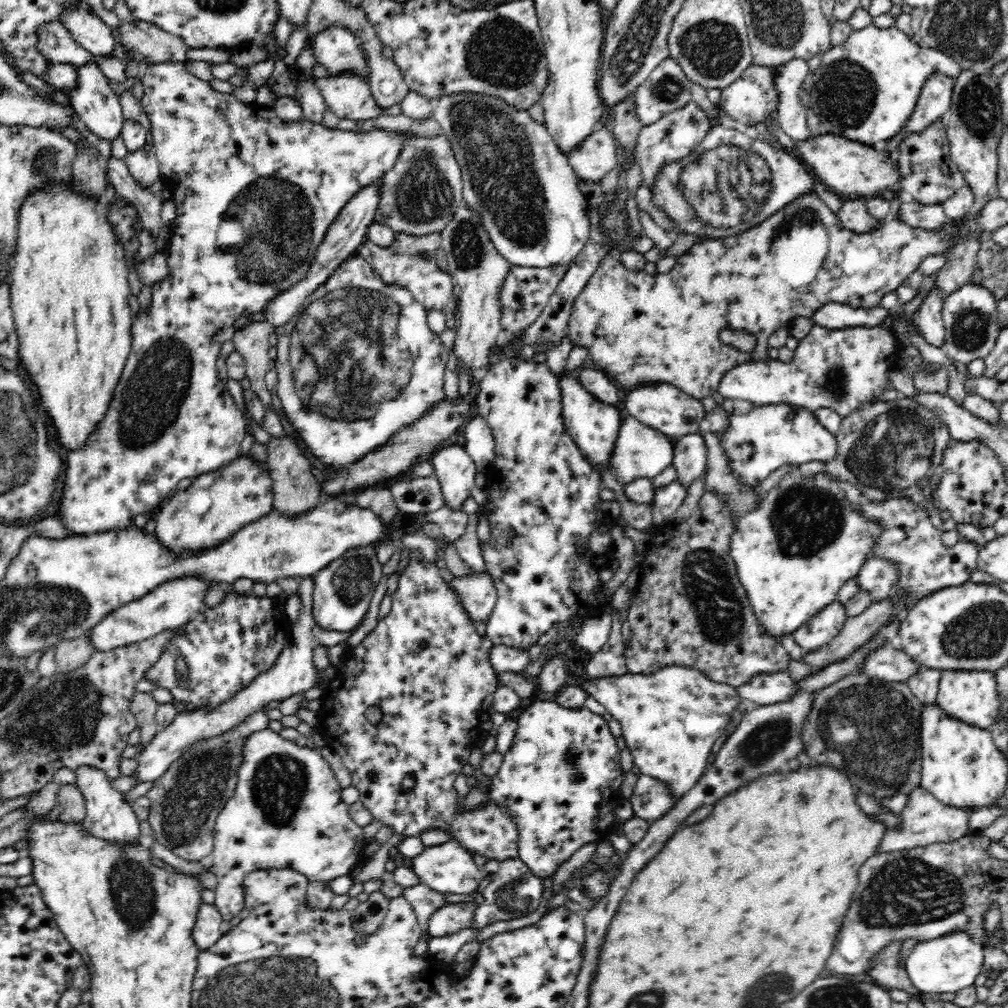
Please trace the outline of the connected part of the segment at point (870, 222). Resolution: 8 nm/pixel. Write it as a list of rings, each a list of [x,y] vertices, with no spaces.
[[[861,199],[844,201],[837,215],[844,229],[856,234],[871,233],[878,230],[882,224],[882,221],[868,212],[867,204]]]

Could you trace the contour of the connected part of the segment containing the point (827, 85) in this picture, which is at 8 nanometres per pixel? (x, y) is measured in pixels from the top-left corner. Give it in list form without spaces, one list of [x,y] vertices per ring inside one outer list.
[[[866,26],[852,32],[842,45],[831,47],[821,56],[820,65],[811,75],[809,112],[820,120],[822,132],[872,146],[882,140],[891,140],[905,128],[916,109],[922,87],[931,74],[945,74],[955,79],[962,71],[963,68],[954,59],[938,50],[924,48],[921,43],[910,40],[894,26],[889,28]]]

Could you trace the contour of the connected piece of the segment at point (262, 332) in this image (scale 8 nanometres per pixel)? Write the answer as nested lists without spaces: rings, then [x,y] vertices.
[[[265,321],[246,324],[232,338],[235,350],[245,360],[245,373],[251,390],[259,397],[264,411],[271,409],[272,393],[266,385],[266,372],[272,367],[270,348],[274,342],[274,326]]]

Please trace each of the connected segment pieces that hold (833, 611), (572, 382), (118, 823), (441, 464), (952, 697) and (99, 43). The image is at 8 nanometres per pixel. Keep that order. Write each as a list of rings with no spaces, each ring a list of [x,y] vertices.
[[[832,602],[793,632],[794,640],[806,651],[816,651],[828,644],[847,621],[845,604]]]
[[[577,371],[572,376],[559,375],[559,383],[561,386],[561,405],[566,432],[576,447],[580,449],[580,453],[589,460],[589,464],[595,467],[601,474],[604,472],[614,472],[612,469],[612,451],[617,441],[621,424],[623,423],[622,415],[615,406],[603,403],[590,395],[582,383],[576,377]]]
[[[81,766],[75,772],[77,787],[86,801],[86,814],[80,825],[92,837],[106,839],[106,843],[114,845],[133,845],[143,838],[140,836],[140,820],[136,817],[132,805],[122,801],[122,793],[110,785],[106,773],[96,766]]]
[[[448,443],[430,459],[435,477],[441,487],[444,505],[454,511],[463,511],[463,503],[471,498],[478,472],[464,446]]]
[[[974,670],[941,671],[938,692],[934,704],[942,709],[942,713],[952,719],[958,719],[970,726],[986,729],[993,724],[1000,710],[1000,699],[996,693],[994,673]]]
[[[85,4],[76,10],[66,10],[62,14],[62,23],[70,32],[75,42],[78,42],[88,53],[105,58],[112,58],[111,53],[117,45],[112,30],[95,14],[84,10]]]

